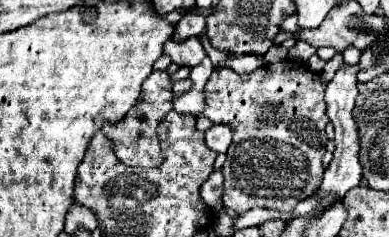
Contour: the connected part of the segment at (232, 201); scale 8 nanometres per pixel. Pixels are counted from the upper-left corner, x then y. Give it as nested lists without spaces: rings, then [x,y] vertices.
[[[282,61],[264,64],[250,74],[236,74],[232,68],[216,68],[204,86],[206,108],[204,116],[212,122],[222,122],[232,128],[232,140],[236,148],[228,148],[228,158],[222,168],[224,172],[224,206],[242,214],[256,206],[278,212],[294,210],[300,198],[308,198],[312,190],[320,188],[322,182],[322,156],[326,152],[326,102],[324,102],[324,80],[320,74],[310,72],[299,61]]]

